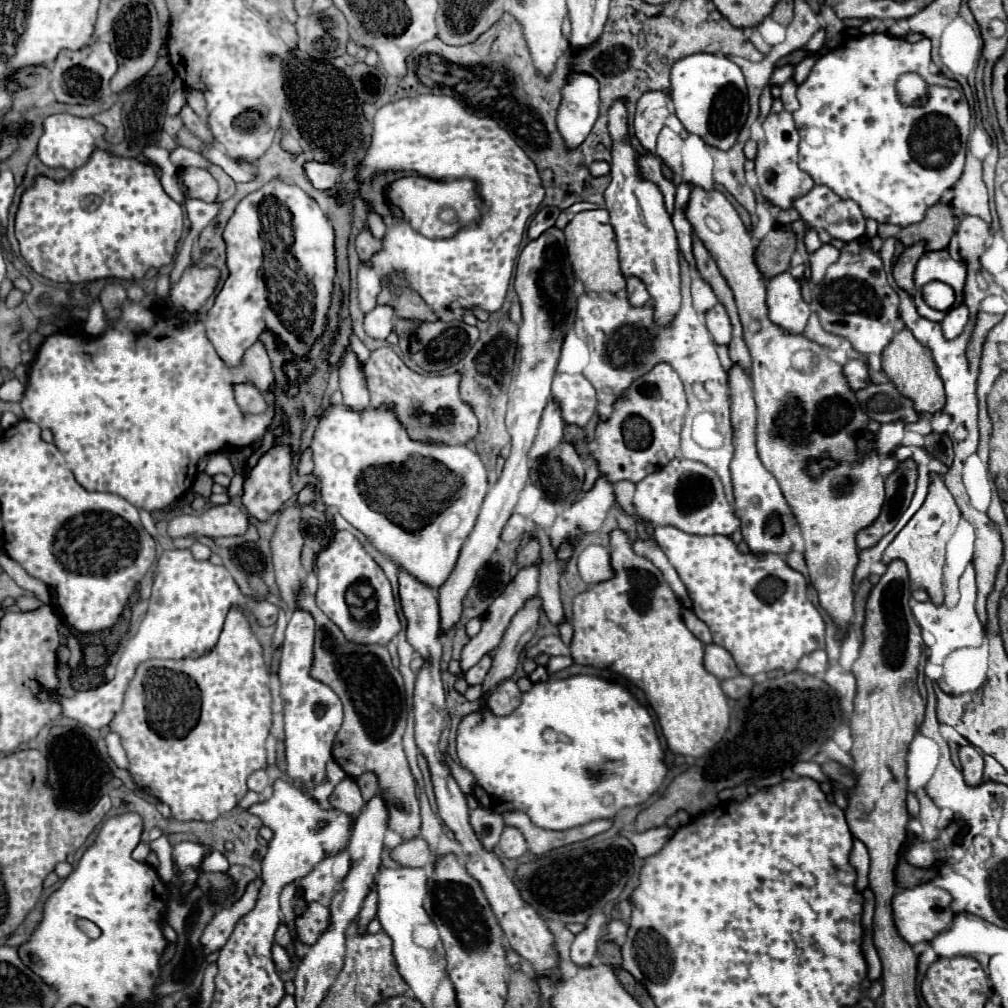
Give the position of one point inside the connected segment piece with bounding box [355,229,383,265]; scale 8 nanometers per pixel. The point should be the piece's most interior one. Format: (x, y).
(367, 245)

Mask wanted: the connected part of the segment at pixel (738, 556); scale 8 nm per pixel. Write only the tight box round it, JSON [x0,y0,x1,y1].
[655,525,825,675]

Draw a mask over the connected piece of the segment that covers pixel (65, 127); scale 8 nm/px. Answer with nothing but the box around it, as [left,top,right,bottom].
[37,113,105,171]

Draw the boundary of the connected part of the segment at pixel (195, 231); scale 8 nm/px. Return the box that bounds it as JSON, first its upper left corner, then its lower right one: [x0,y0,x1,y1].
[185,199,221,239]

